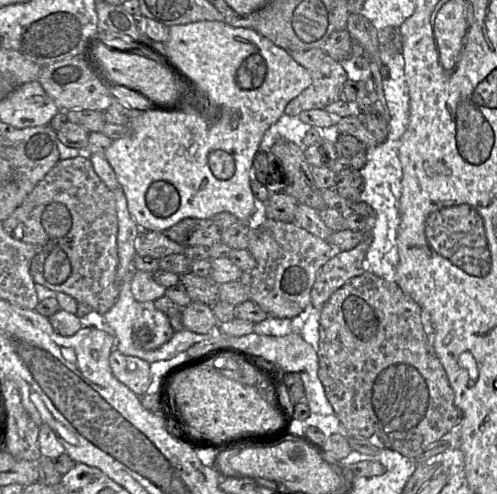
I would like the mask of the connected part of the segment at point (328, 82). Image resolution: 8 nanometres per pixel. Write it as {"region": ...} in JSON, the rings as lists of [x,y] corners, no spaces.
{"region":[[[322,48],[287,52],[299,65],[308,70],[312,83],[286,105],[286,115],[297,117],[303,111],[325,109],[339,100],[342,87],[348,80],[341,63],[328,56]]]}

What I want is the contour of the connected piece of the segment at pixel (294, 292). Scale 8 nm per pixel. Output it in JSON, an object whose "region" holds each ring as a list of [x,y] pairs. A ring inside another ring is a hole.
{"region":[[[263,219],[249,223],[247,250],[256,261],[251,271],[244,271],[239,281],[245,286],[249,299],[270,317],[294,318],[311,303],[311,290],[320,268],[334,255],[335,249],[293,222]]]}

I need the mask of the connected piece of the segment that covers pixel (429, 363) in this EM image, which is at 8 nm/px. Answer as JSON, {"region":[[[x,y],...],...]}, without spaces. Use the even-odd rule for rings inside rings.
{"region":[[[364,272],[348,280],[323,305],[320,311],[317,350],[319,380],[324,387],[328,401],[334,409],[334,414],[338,417],[349,435],[363,437],[380,449],[390,449],[413,460],[427,450],[429,446],[449,433],[453,427],[459,427],[462,420],[462,413],[455,405],[454,392],[449,384],[447,375],[431,348],[424,331],[421,314],[422,308],[395,281],[389,281],[373,273]]]}

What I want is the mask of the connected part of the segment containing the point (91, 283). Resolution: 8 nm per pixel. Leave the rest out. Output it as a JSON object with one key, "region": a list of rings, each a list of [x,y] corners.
{"region":[[[82,153],[75,158],[60,159],[55,166],[45,175],[45,177],[35,186],[32,192],[25,198],[22,204],[2,222],[4,231],[12,238],[24,243],[31,244],[34,247],[34,257],[30,264],[30,274],[33,281],[47,289],[55,292],[65,293],[73,297],[77,303],[85,303],[99,315],[104,315],[116,303],[119,296],[119,284],[117,283],[118,266],[118,220],[116,212],[116,201],[114,192],[110,190],[105,183],[96,174],[89,155]]]}

